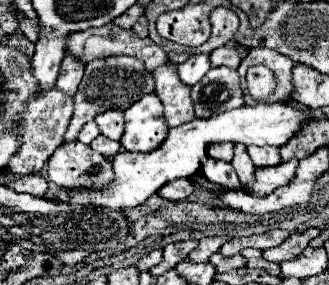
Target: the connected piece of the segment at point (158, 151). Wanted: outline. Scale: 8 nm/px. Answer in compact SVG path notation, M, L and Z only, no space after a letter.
M257 102L253 106L241 106L229 110L221 116L211 116L209 120L195 118L193 122L185 122L181 126L169 128L165 140L153 152L121 152L113 156L113 172L115 178L109 190L95 192L95 190L63 190L57 200L67 200L71 204L95 204L107 208L133 208L143 204L151 194L155 194L161 186L175 178L191 178L199 172L203 158L207 158L207 146L219 142L231 144L245 144L245 146L283 146L299 126L309 120L313 114L309 108L295 108L291 104L263 104Z

